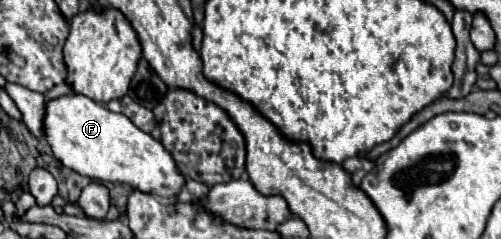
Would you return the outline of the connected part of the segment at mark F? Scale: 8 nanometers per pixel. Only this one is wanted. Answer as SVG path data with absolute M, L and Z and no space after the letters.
M67 94L45 102L43 138L63 166L99 182L129 184L141 192L153 190L165 198L177 196L185 184L183 174L163 144L139 130L127 116L115 114L83 94Z

